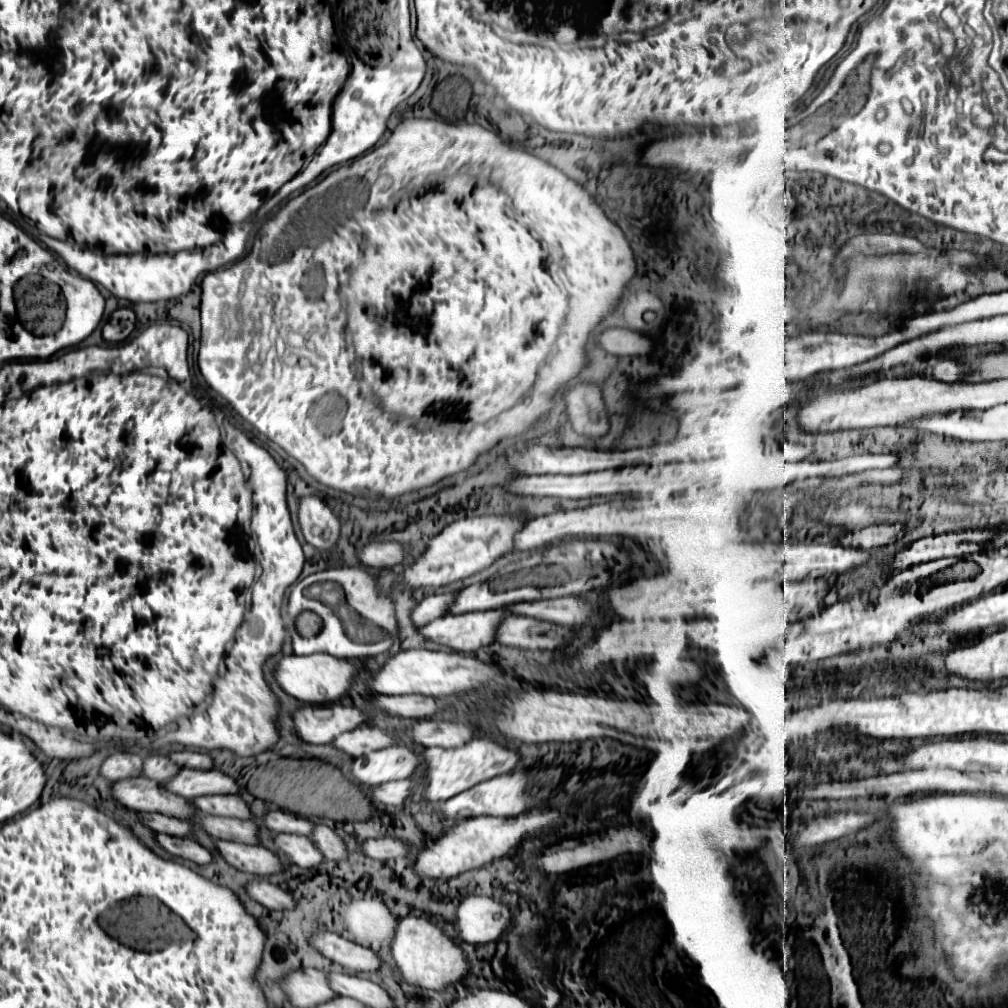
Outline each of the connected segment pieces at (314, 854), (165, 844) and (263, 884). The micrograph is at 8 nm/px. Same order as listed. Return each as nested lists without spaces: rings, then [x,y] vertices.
[[[274,833],[272,839],[276,849],[284,853],[288,861],[298,867],[314,867],[320,861],[324,861],[324,857],[316,851],[316,847],[308,837],[294,835],[294,833]]]
[[[156,833],[154,839],[170,855],[190,859],[190,861],[194,861],[198,865],[204,865],[204,863],[208,863],[212,859],[208,849],[200,847],[196,841],[192,841],[188,837],[172,837],[172,835],[166,835],[166,833]]]
[[[254,879],[244,889],[246,889],[250,899],[264,905],[266,909],[290,909],[290,907],[296,905],[290,893],[268,883],[266,879]]]

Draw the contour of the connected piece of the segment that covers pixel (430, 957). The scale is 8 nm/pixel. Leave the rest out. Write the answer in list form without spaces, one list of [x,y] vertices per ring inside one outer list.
[[[404,917],[396,927],[390,953],[402,981],[418,989],[444,989],[468,973],[468,961],[458,945],[450,941],[434,923],[420,917]]]

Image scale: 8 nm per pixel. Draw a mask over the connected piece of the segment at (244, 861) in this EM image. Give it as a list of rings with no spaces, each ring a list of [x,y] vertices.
[[[214,839],[214,847],[224,857],[226,863],[230,863],[232,867],[240,871],[252,873],[252,875],[266,877],[282,869],[278,857],[260,845],[246,845],[246,843]]]

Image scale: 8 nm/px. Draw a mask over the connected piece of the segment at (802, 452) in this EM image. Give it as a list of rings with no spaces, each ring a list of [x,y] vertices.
[[[784,441],[782,451],[784,451],[784,455],[786,455],[788,461],[802,461],[804,457],[808,457],[808,455],[814,453],[814,447],[812,445],[800,445],[800,443],[788,443],[788,441]]]

